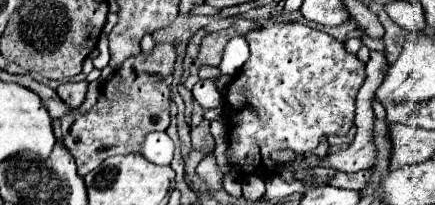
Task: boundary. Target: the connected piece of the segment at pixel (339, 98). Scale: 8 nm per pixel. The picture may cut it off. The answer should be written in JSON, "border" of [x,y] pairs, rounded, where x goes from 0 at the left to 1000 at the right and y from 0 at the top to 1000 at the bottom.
{"border":[[[639,112],[602,132],[593,151],[575,151],[561,180],[575,220],[575,288],[533,385],[524,424],[524,473],[515,483],[529,649],[538,649],[524,717],[524,766],[533,805],[547,815],[556,873],[570,854],[625,854],[634,834],[630,785],[616,756],[625,737],[671,727],[680,756],[694,756],[726,727],[736,668],[795,659],[814,610],[814,483],[841,376],[837,307],[823,298],[818,268],[795,259],[791,220],[754,161],[726,151],[708,122]]]}

